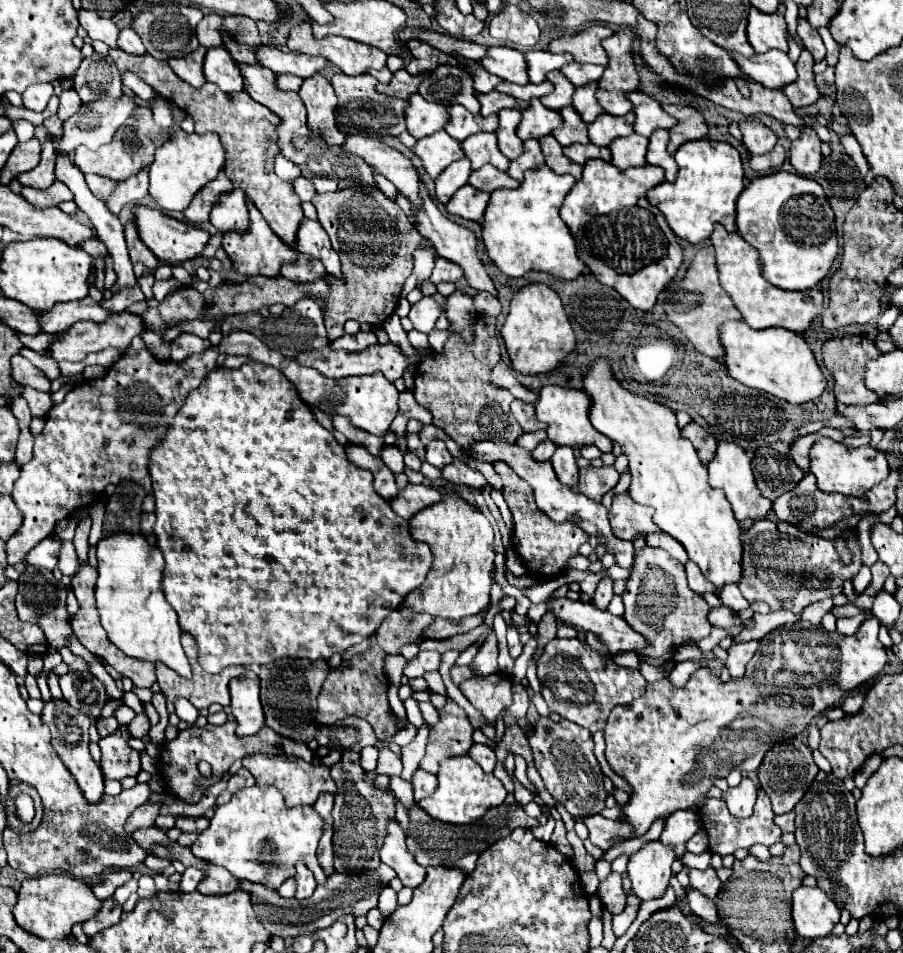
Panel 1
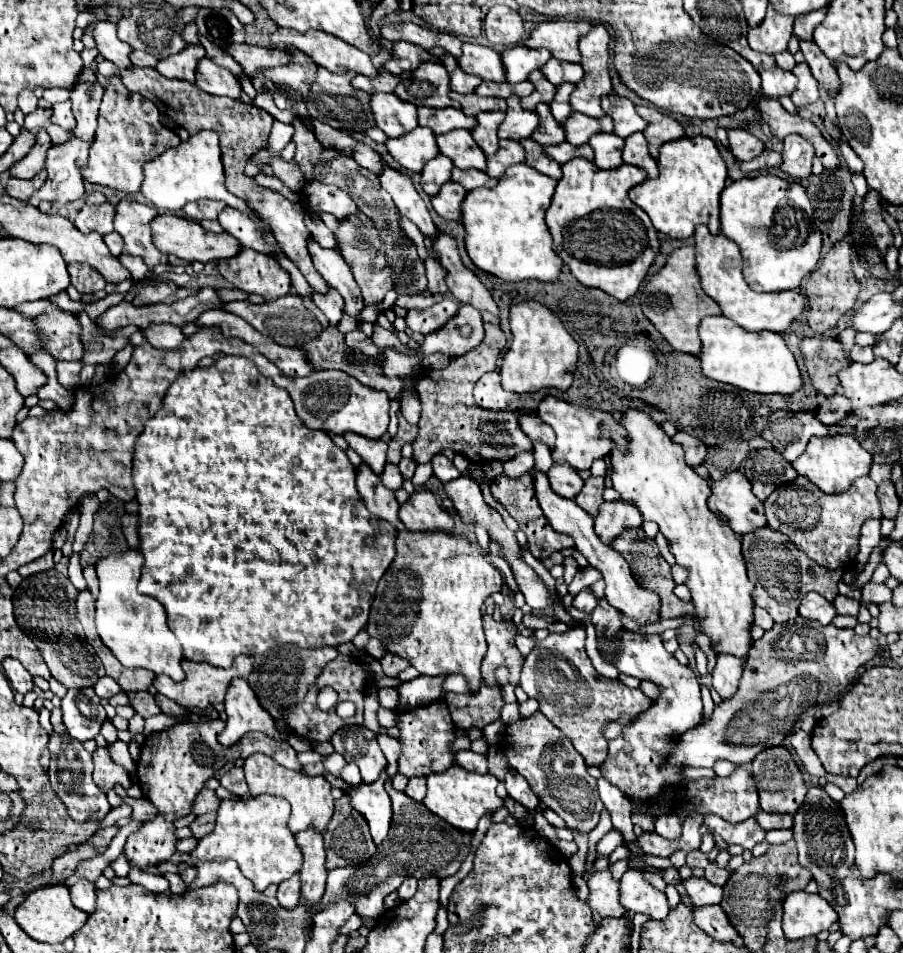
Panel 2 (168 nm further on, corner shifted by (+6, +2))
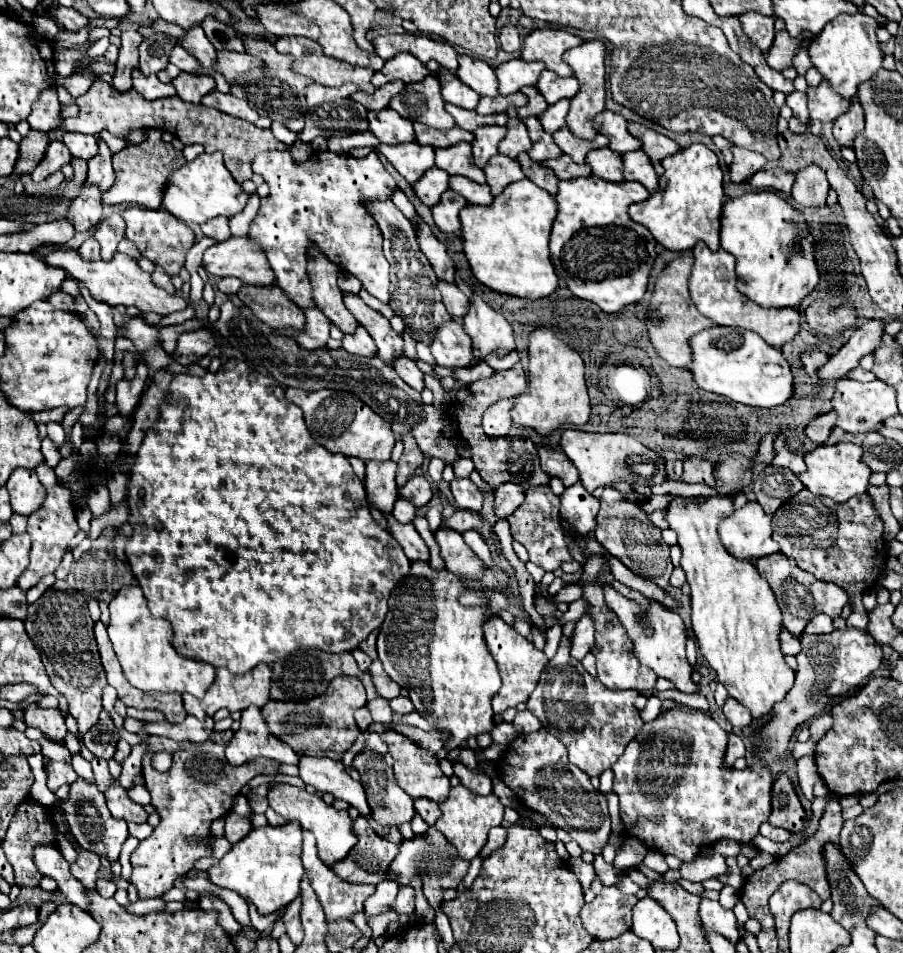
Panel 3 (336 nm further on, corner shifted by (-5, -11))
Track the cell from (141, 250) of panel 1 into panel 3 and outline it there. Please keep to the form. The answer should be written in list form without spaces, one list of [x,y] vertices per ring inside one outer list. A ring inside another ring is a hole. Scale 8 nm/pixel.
[[[133,206],[133,208],[127,208],[121,216],[127,224],[125,236],[139,248],[139,252],[145,258],[149,258],[153,264],[159,264],[161,268],[165,268],[165,272],[169,276],[175,276],[179,272],[179,268],[183,266],[185,252],[195,244],[193,230],[187,224],[183,224],[181,220],[177,220],[175,216],[171,216],[171,212],[167,212],[165,208],[149,210],[149,208]]]

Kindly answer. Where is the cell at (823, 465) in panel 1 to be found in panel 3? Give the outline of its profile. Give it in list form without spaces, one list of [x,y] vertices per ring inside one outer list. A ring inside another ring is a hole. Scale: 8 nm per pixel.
[[[839,442],[833,446],[817,446],[811,452],[807,452],[805,456],[805,464],[807,470],[797,474],[797,478],[805,484],[805,488],[817,496],[827,496],[835,502],[847,502],[853,496],[861,496],[865,494],[867,486],[869,486],[869,476],[871,470],[867,468],[867,464],[861,462],[861,446],[857,444],[849,444],[849,442]]]

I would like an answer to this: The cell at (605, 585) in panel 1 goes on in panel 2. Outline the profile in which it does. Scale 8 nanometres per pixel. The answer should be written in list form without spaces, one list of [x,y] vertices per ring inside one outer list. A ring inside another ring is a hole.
[[[590,587],[582,589],[582,591],[574,597],[574,601],[572,601],[572,605],[574,605],[576,609],[582,609],[582,611],[586,611],[586,613],[592,613],[594,607],[596,607],[596,603],[598,603],[598,599],[596,599],[596,595],[592,593]]]

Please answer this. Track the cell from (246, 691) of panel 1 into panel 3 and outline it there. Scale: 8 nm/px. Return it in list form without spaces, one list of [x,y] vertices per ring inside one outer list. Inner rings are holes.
[[[249,706],[241,712],[241,726],[227,744],[225,757],[231,766],[241,766],[253,758],[269,758],[279,764],[299,762],[299,756],[287,744],[269,734],[257,706]]]

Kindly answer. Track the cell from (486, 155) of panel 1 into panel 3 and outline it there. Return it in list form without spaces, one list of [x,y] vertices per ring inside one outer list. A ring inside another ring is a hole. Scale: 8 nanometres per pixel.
[[[459,142],[451,148],[437,148],[435,150],[435,166],[449,174],[465,176],[477,184],[485,182],[483,170],[477,168],[471,160],[471,144],[467,144],[467,142]]]

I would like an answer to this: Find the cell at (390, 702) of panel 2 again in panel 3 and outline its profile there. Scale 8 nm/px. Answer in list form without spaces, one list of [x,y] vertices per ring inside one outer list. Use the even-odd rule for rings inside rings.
[[[375,698],[375,700],[369,700],[367,704],[367,710],[371,712],[371,724],[391,724],[393,722],[393,712],[389,708],[389,702],[383,700],[383,698]]]

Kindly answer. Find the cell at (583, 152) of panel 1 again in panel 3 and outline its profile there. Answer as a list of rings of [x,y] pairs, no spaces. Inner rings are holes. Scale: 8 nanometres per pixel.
[[[559,156],[553,160],[543,160],[541,162],[545,168],[551,168],[559,180],[573,180],[573,178],[585,178],[591,176],[591,168],[587,164],[575,164],[569,156]]]

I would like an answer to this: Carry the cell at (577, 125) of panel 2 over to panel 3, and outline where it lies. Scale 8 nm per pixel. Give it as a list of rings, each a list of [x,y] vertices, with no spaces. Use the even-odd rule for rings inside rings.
[[[561,128],[559,132],[553,132],[553,140],[563,150],[563,154],[571,156],[571,160],[575,160],[577,164],[585,162],[585,154],[589,152],[589,142],[587,140],[575,138],[569,132],[569,128]]]

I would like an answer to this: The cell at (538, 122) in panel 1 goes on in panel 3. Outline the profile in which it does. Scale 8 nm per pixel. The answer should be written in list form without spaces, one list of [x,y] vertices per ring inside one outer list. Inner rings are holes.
[[[507,108],[507,136],[501,140],[499,144],[499,152],[505,154],[505,156],[511,156],[515,158],[519,152],[527,152],[531,150],[531,140],[527,136],[527,128],[525,124],[517,118],[517,112],[515,108]]]

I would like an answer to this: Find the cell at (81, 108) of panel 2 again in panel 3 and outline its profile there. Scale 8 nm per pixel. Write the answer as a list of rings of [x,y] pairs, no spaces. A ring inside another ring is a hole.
[[[99,140],[99,152],[89,162],[89,178],[95,180],[99,192],[105,192],[113,184],[113,166],[111,166],[111,150],[109,146]]]

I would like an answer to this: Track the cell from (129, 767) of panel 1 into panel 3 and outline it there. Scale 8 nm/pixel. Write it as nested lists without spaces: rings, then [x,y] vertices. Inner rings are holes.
[[[113,784],[113,786],[107,788],[105,798],[107,798],[107,806],[109,806],[113,818],[119,818],[119,820],[125,820],[125,822],[135,822],[135,824],[147,822],[149,814],[145,812],[143,806],[139,806],[133,800],[127,798],[125,788]]]

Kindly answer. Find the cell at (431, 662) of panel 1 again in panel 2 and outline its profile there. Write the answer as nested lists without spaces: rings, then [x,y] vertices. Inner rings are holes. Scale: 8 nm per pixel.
[[[386,653],[380,663],[382,663],[382,669],[384,669],[384,673],[386,673],[388,677],[396,677],[400,671],[404,671],[404,669],[410,667],[410,665],[408,665],[404,659],[400,659],[400,655],[396,655],[396,653]]]

